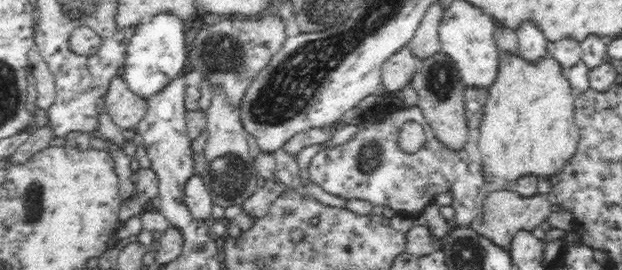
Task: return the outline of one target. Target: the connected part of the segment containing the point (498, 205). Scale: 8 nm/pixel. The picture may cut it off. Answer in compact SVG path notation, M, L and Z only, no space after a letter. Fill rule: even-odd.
M512 190L490 191L483 202L480 215L477 215L468 226L504 250L508 250L510 243L521 230L531 232L538 229L550 217L553 204L547 195L539 193L534 197L522 197Z

